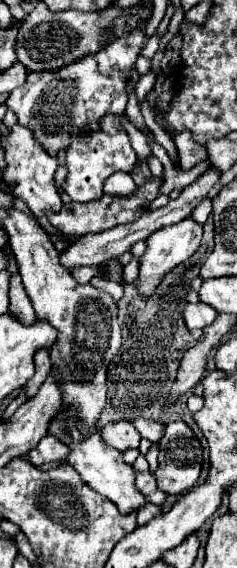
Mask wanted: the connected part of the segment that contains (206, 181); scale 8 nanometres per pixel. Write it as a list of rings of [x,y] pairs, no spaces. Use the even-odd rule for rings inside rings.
[[[209,169],[209,171],[205,171],[205,173],[201,175],[201,179],[197,179],[197,181],[191,183],[191,185],[187,185],[187,187],[181,191],[181,195],[179,195],[175,201],[169,201],[165,207],[161,207],[161,209],[157,209],[157,211],[145,211],[145,215],[143,215],[141,219],[135,219],[133,223],[127,223],[127,225],[121,225],[121,227],[113,227],[113,229],[109,229],[109,231],[105,231],[105,233],[99,233],[99,235],[85,235],[83,239],[73,241],[71,247],[61,255],[61,263],[63,263],[67,269],[71,269],[71,267],[75,267],[75,265],[77,265],[77,267],[81,267],[81,265],[99,265],[99,263],[105,263],[105,261],[111,259],[111,257],[119,257],[121,253],[129,251],[129,249],[133,247],[133,243],[145,241],[151,233],[159,231],[161,227],[165,227],[165,225],[175,225],[177,221],[187,219],[189,213],[191,213],[191,209],[193,209],[195,205],[199,205],[199,203],[207,197],[209,189],[219,181],[219,175],[221,175],[221,173],[219,173],[217,169]]]

